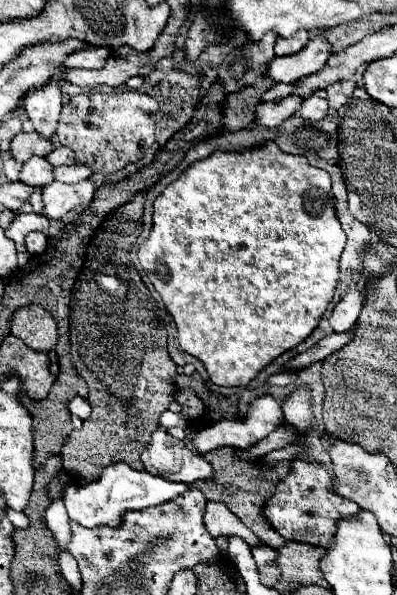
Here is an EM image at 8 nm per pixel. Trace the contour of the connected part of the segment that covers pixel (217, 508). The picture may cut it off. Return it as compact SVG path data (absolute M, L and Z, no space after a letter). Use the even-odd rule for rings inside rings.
M207 503L207 511L205 511L205 527L213 537L221 537L221 535L239 535L243 537L249 545L261 545L259 537L241 521L235 519L235 515L231 515L231 511L227 511L225 503Z

